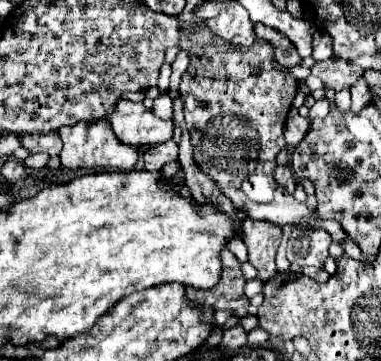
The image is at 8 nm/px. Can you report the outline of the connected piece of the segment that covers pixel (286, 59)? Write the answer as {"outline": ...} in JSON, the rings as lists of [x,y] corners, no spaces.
{"outline":[[[261,23],[255,25],[255,33],[257,37],[269,41],[275,49],[275,59],[279,65],[283,67],[291,67],[291,65],[299,65],[301,63],[301,57],[295,49],[295,45],[291,45],[291,41],[287,41],[287,37],[283,37],[283,33],[271,29],[271,27],[265,27]]]}

